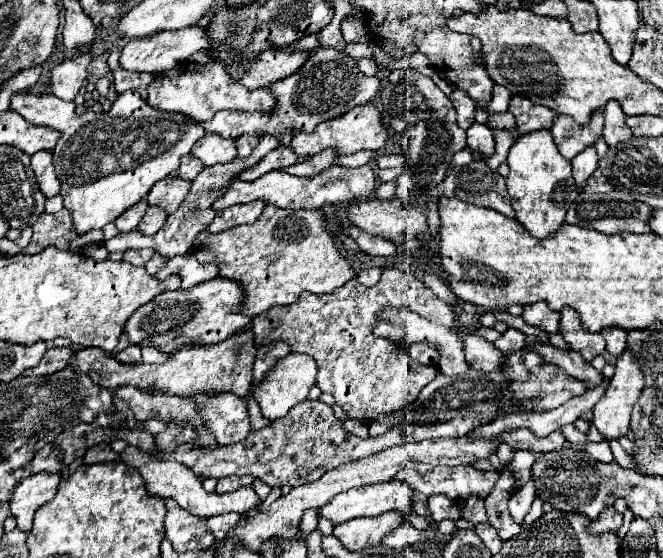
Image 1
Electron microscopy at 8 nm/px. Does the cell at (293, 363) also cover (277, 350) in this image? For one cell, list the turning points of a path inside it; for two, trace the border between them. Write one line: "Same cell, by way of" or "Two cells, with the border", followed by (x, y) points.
Two cells, with the border (252, 390), (258, 388), (261, 381), (264, 381), (264, 378), (266, 378), (266, 374), (271, 372), (272, 368), (282, 358), (288, 356), (291, 351)

